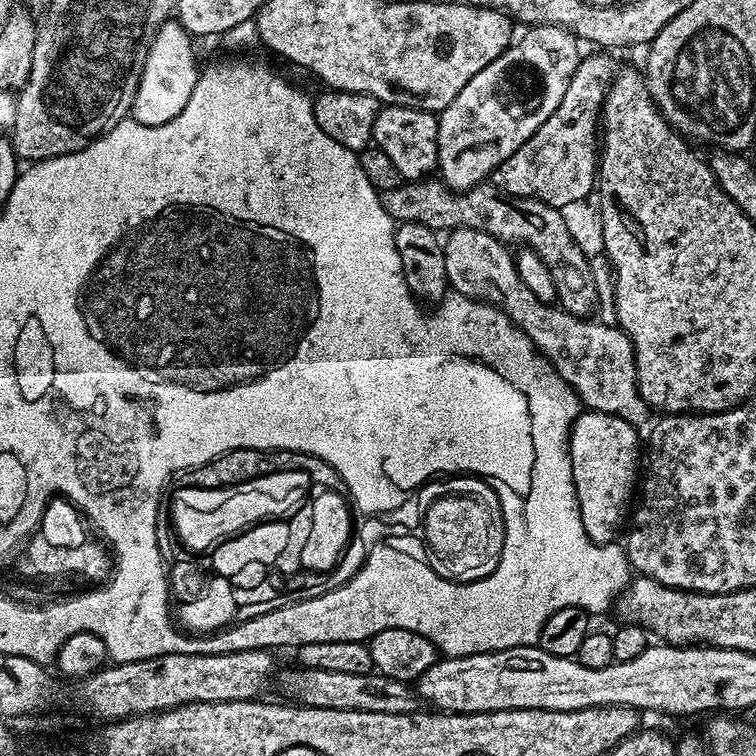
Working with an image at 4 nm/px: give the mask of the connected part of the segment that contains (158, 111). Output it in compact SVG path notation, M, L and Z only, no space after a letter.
M169 18L156 31L152 45L148 48L146 62L142 66L142 78L132 103L131 119L140 124L162 125L182 114L186 102L190 102L190 94L194 94L194 86L198 75L196 68L196 52L192 49L194 37L180 25L179 19Z

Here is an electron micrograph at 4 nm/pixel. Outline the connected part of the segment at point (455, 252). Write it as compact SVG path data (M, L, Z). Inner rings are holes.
M454 228L447 236L443 241L446 278L459 295L482 300L506 313L528 335L532 345L552 363L553 370L575 390L585 409L610 413L631 424L643 425L642 422L650 415L650 409L640 398L636 388L636 357L633 354L633 344L626 333L617 325L595 324L595 319L575 316L556 304L538 302L538 298L534 298L533 292L527 288L526 282L522 282L513 253L504 241L496 240L490 234L473 228Z

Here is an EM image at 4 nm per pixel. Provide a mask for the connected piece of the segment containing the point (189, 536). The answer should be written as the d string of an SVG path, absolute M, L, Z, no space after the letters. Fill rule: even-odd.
M288 472L270 473L238 485L239 492L244 492L244 488L248 488L248 492L268 492L268 488L272 488L272 508L268 508L268 512L260 512L260 499L256 496L248 496L248 500L240 500L240 504L232 504L232 500L228 500L228 488L216 491L218 502L214 506L206 503L206 492L202 489L173 491L176 521L180 524L180 532L184 532L184 540L188 540L192 548L196 548L196 544L200 544L200 548L208 548L208 544L220 544L220 540L230 540L232 534L240 532L240 528L248 528L248 520L260 520L260 516L272 516L272 520L276 520L276 516L280 516L288 504L296 504L296 500L300 500L300 492L304 492L304 476L292 476ZM244 504L248 504L248 508L244 508Z

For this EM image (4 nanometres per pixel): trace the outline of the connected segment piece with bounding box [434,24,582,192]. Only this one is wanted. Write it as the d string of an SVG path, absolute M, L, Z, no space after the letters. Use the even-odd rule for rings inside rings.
M537 24L525 32L528 33L520 41L509 43L507 50L494 58L490 66L478 70L478 74L458 90L458 98L454 98L435 121L438 176L453 192L465 192L476 184L485 183L500 164L506 162L522 142L531 138L554 110L558 110L558 102L562 102L562 94L566 94L566 86L570 86L574 78L574 70L582 59L582 44L576 36L560 25Z

